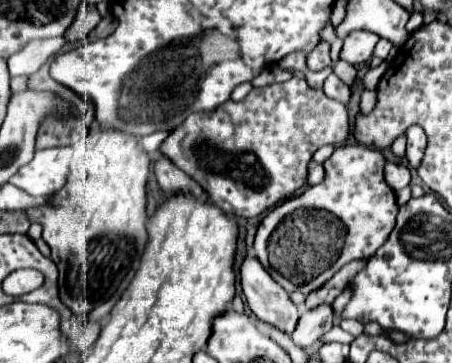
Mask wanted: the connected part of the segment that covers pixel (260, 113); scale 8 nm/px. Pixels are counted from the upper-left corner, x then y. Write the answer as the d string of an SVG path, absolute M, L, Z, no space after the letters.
M293 77L291 81L279 85L269 85L269 87L263 87L263 89L251 89L249 95L243 99L243 101L225 101L221 107L213 109L213 111L205 111L205 113L193 113L189 115L189 119L185 119L185 123L181 123L181 127L177 127L161 145L161 153L165 157L169 157L181 171L185 171L191 179L195 179L203 191L209 195L209 201L215 203L217 207L221 207L227 215L233 215L233 217L259 217L261 213L265 213L267 209L271 209L275 203L279 201L285 201L289 197L293 197L295 193L299 193L305 185L307 185L307 173L309 173L309 161L313 157L313 153L323 147L323 145L341 145L347 141L347 135L349 135L349 117L347 117L347 107L339 101L333 101L329 97L325 97L325 93L321 89L311 89L305 79L301 77Z

